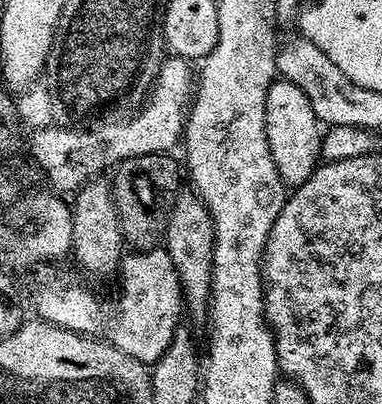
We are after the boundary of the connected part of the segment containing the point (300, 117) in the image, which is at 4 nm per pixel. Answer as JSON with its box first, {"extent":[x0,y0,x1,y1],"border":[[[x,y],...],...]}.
{"extent":[266,79,323,186],"border":[[[275,79],[266,99],[266,137],[272,162],[276,162],[276,170],[288,186],[300,185],[314,173],[322,160],[323,135],[304,90],[287,80]]]}

